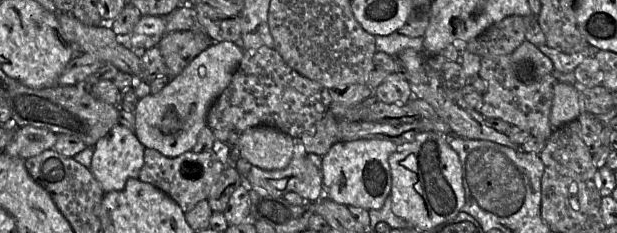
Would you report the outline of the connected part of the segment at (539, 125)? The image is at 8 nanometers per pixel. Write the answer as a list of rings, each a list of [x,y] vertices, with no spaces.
[[[500,55],[481,58],[478,76],[485,80],[488,86],[479,110],[484,118],[500,118],[527,131],[533,137],[543,141],[549,139],[554,131],[550,124],[550,112],[557,80],[553,74],[546,75],[539,82],[525,84],[513,71],[511,55]]]

